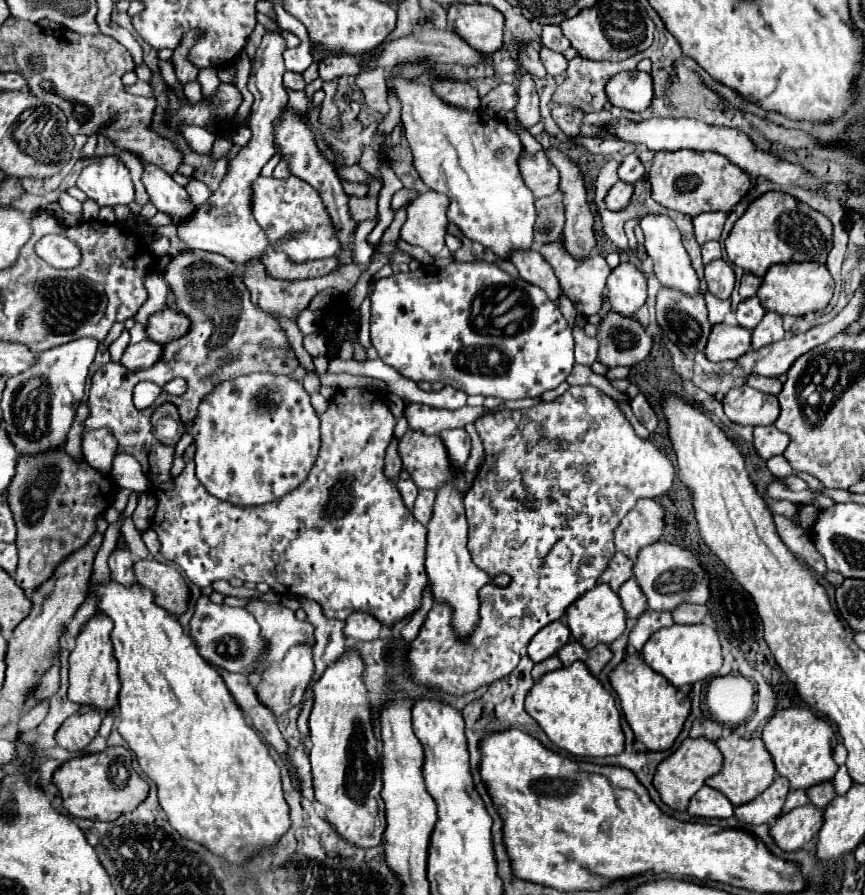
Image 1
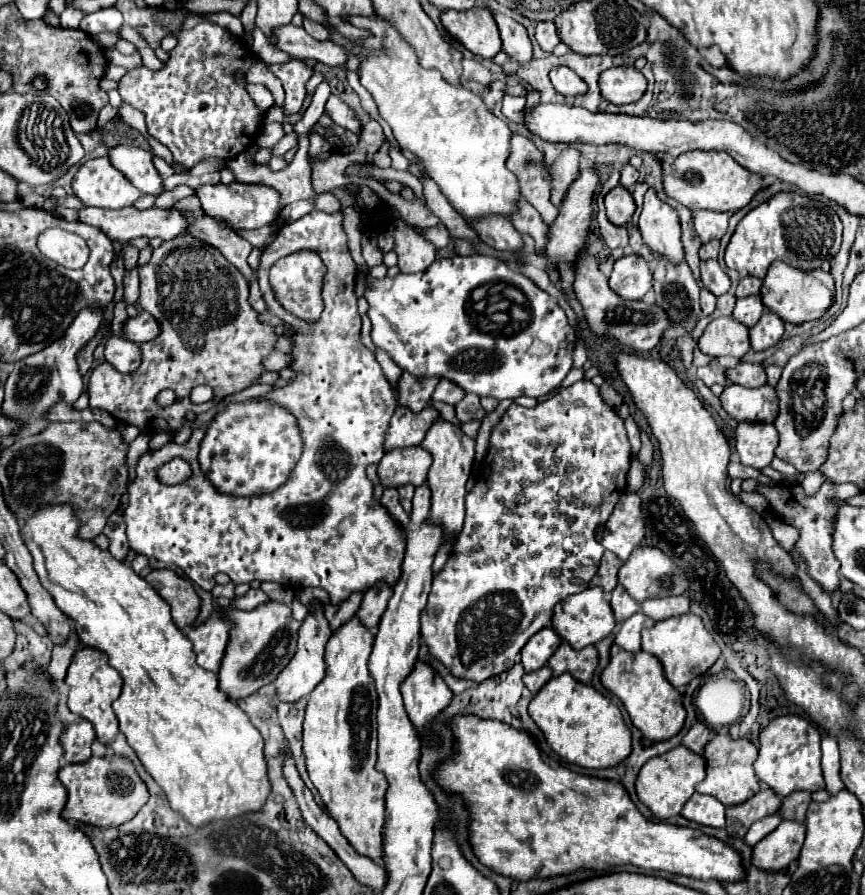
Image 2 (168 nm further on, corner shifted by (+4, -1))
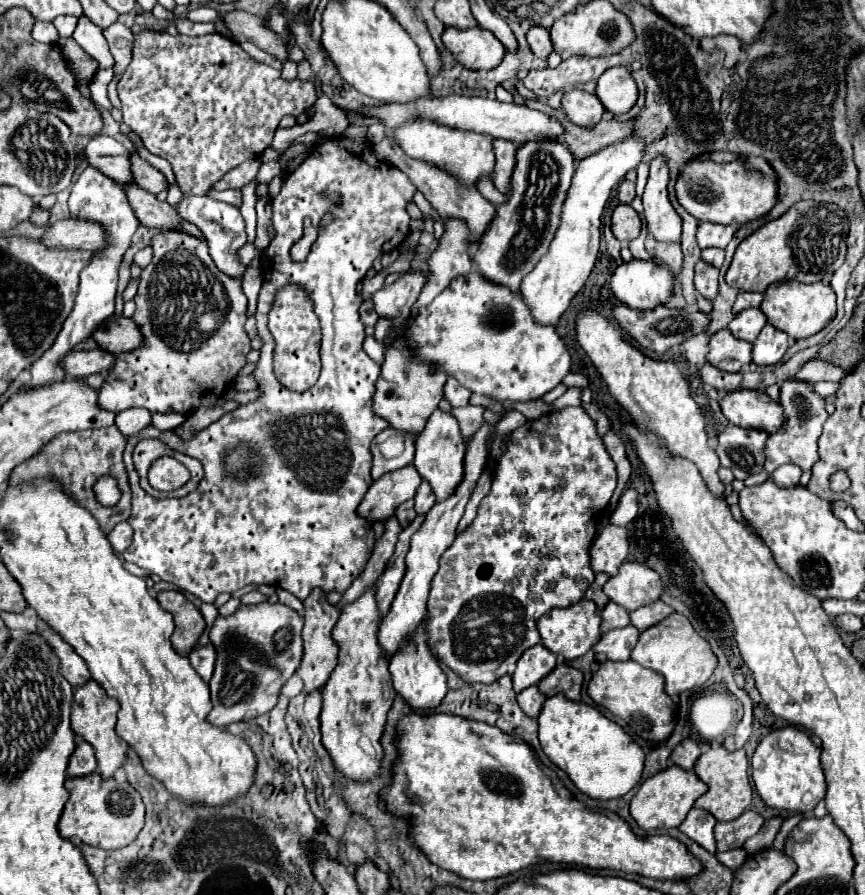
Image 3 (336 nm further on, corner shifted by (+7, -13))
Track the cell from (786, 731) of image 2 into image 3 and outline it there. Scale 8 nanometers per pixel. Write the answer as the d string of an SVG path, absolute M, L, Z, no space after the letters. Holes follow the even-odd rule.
M794 726L770 732L758 744L752 756L752 782L766 806L790 812L812 812L826 794L820 768L820 748L816 748L804 730Z

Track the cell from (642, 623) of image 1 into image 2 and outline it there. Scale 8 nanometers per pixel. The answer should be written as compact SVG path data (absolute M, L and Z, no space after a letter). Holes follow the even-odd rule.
M643 612L633 614L627 618L621 628L615 632L615 642L619 648L627 652L639 652L641 650L641 630L651 628L655 622L649 616L643 616Z

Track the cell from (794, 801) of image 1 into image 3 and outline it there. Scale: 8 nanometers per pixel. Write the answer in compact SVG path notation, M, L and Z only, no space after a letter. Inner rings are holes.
M736 848L736 850L730 850L730 852L718 852L718 860L722 864L726 864L728 868L740 868L744 862L746 862L748 856L744 856L744 848Z

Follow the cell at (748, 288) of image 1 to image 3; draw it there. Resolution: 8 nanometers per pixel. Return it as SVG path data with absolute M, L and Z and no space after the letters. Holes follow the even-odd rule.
M740 292L738 298L736 298L736 302L734 302L734 314L742 312L746 308L758 308L760 302L762 302L762 298L764 296L758 294L758 292Z

